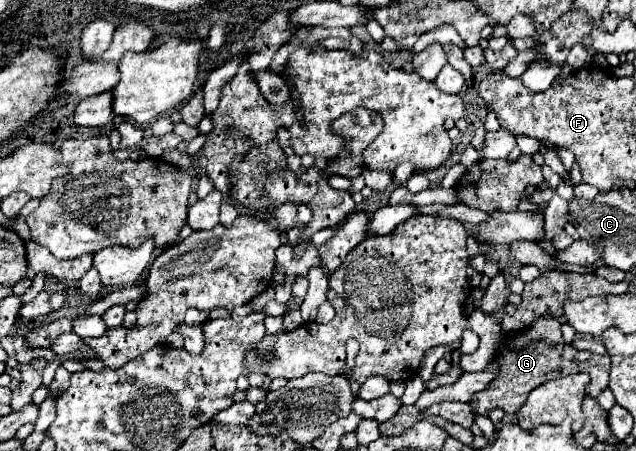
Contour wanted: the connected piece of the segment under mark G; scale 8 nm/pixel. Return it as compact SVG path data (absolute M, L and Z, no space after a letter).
M539 317L535 319L527 329L523 331L509 331L499 343L499 349L493 357L493 361L499 363L499 371L495 373L495 379L479 391L475 399L469 401L469 407L475 415L487 415L491 409L501 407L505 413L517 413L519 407L525 403L527 395L531 389L551 381L559 379L561 375L571 375L571 373L587 373L591 381L587 383L587 395L597 397L609 383L609 365L611 359L607 355L593 355L591 359L577 363L577 361L567 361L563 357L563 335L561 335L561 321L555 317Z

